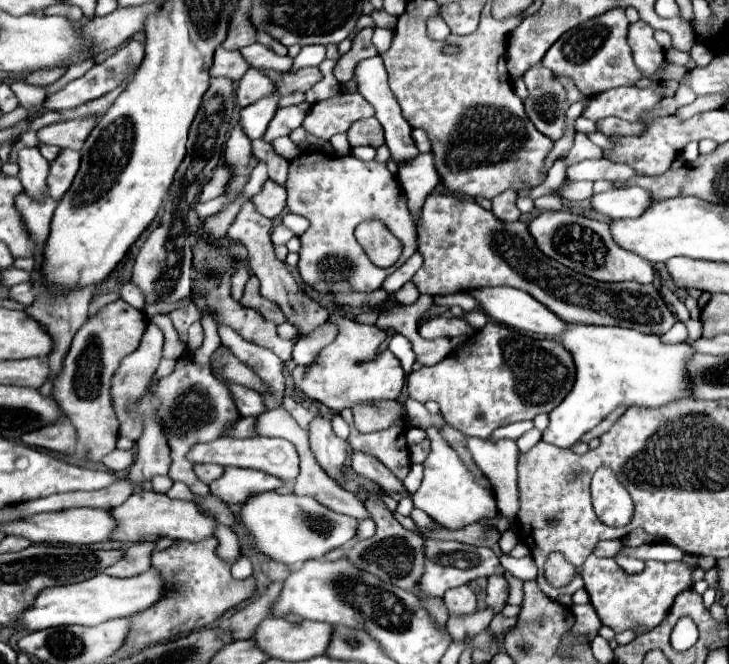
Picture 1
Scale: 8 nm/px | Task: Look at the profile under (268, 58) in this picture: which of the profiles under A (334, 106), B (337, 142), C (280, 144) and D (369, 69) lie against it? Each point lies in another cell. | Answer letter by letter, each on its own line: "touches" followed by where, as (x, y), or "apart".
A: apart
B: apart
C: apart
D: apart

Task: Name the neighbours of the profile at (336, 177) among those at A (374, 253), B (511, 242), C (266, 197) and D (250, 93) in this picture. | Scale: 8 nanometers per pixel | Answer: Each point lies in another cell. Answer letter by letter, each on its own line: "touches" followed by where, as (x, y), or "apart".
A: touches (364, 249)
B: touches (416, 237)
C: touches (285, 196)
D: apart

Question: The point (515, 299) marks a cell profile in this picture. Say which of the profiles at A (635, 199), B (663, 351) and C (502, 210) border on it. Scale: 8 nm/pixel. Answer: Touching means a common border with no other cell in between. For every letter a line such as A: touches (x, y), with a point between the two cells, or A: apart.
A: apart
B: touches (561, 330)
C: apart

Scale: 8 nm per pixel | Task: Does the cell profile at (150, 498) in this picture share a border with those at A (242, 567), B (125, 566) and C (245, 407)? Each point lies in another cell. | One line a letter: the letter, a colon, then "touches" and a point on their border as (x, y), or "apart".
A: apart
B: touches (140, 542)
C: apart

